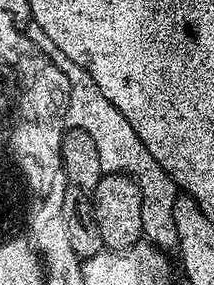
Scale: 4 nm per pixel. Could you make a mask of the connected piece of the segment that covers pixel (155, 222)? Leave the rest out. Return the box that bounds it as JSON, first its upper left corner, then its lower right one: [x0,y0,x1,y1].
[25,23,181,251]

